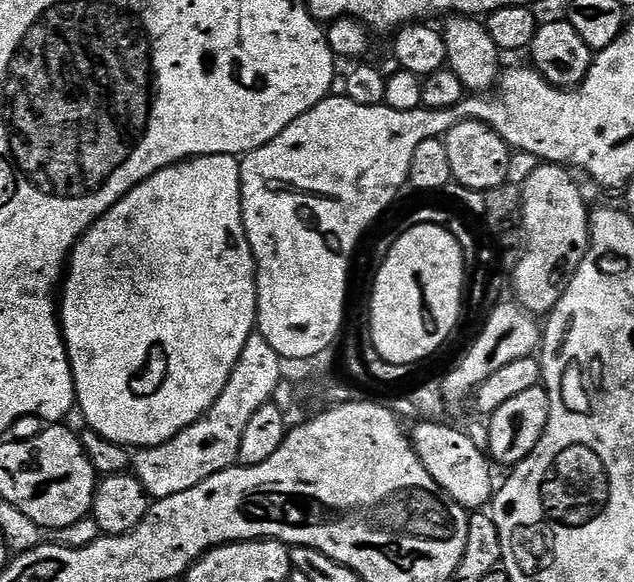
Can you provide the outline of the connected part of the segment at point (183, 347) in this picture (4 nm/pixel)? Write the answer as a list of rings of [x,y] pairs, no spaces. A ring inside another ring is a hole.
[[[212,155],[192,157],[179,165],[169,165],[156,171],[144,183],[140,183],[126,197],[122,197],[95,225],[78,239],[70,250],[64,270],[64,284],[60,289],[60,324],[70,366],[74,376],[76,409],[87,421],[89,432],[99,433],[112,443],[125,445],[131,451],[156,447],[172,439],[184,427],[196,423],[216,403],[220,391],[228,383],[244,343],[255,332],[258,320],[258,278],[254,272],[254,257],[242,226],[242,188],[240,187],[240,164],[237,157]]]

